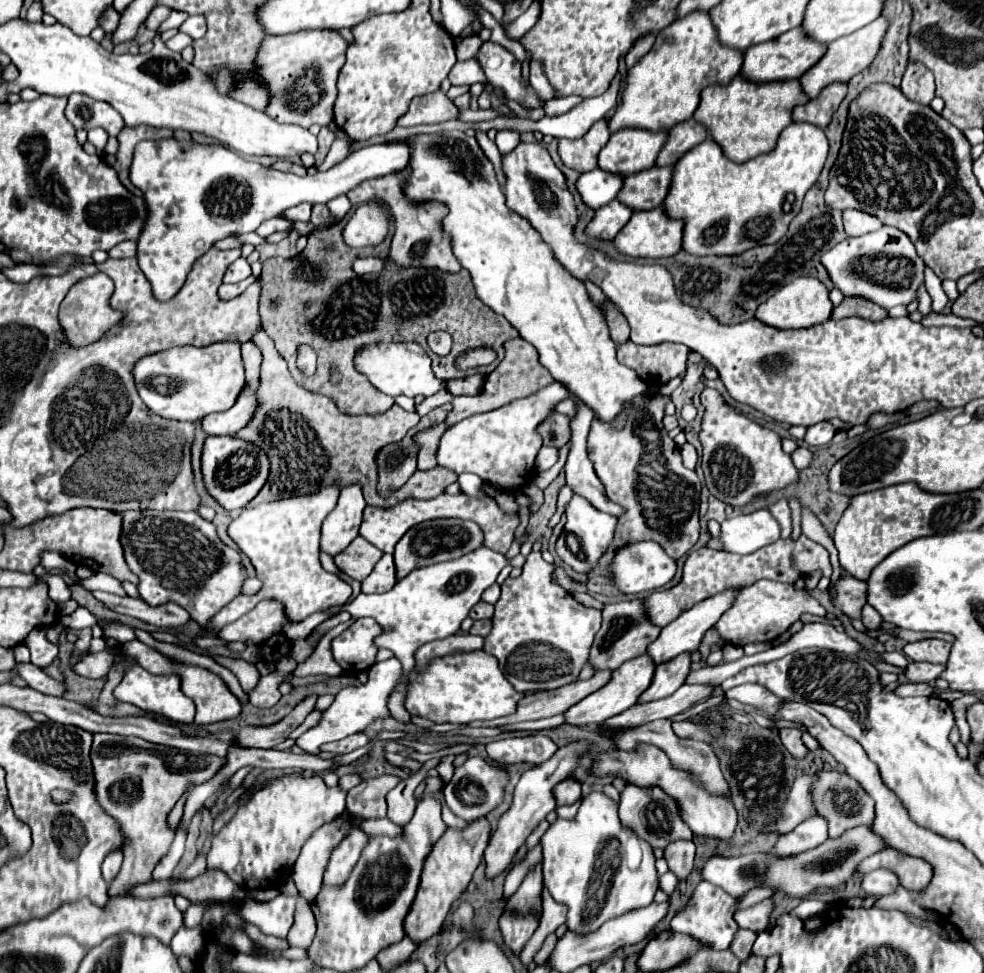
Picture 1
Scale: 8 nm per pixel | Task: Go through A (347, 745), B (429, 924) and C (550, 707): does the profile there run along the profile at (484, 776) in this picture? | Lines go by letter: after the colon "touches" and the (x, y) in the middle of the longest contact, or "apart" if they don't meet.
A: apart
B: touches (477, 819)
C: apart

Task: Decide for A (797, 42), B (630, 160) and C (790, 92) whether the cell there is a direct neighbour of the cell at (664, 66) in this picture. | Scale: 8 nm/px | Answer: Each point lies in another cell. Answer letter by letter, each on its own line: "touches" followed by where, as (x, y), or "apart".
A: touches (742, 63)
B: touches (638, 129)
C: touches (708, 86)

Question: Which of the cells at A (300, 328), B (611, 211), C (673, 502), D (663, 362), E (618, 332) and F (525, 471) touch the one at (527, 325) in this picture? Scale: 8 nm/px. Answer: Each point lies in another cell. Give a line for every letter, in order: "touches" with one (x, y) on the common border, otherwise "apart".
A: touches (487, 305)
B: apart
C: touches (631, 399)
D: touches (629, 367)
E: touches (608, 329)
F: touches (562, 385)

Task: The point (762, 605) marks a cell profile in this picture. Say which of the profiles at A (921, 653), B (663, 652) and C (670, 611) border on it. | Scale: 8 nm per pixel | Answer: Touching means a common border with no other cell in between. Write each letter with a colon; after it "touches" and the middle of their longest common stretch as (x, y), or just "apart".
A: apart
B: touches (727, 609)
C: touches (766, 579)

